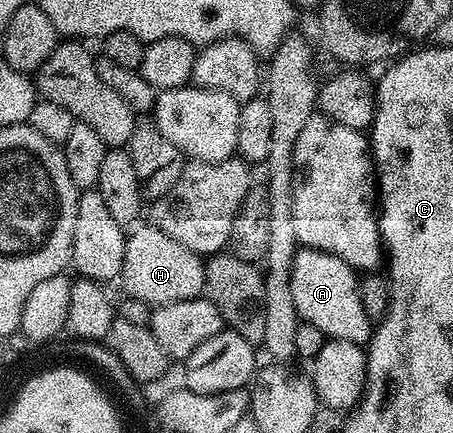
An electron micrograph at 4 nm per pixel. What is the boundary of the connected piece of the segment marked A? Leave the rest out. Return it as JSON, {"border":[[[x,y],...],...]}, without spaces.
{"border":[[[300,248],[293,260],[291,287],[293,304],[297,304],[297,312],[302,321],[313,324],[313,328],[321,328],[328,339],[370,343],[373,323],[369,316],[365,316],[365,308],[361,308],[359,278],[356,271],[337,256],[325,251]]]}

